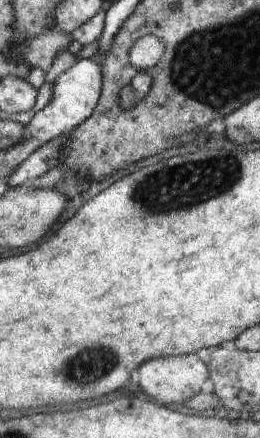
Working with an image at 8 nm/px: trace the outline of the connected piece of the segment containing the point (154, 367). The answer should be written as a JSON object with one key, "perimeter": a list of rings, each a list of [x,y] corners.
{"perimeter":[[[195,354],[150,360],[142,364],[138,372],[138,388],[164,405],[168,402],[182,403],[200,393],[200,386],[209,377],[206,365]]]}

